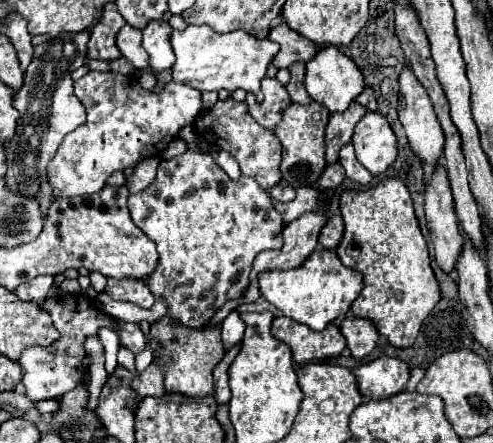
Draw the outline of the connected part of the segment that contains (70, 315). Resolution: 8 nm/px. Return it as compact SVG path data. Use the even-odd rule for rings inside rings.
M57 289L45 301L41 301L39 307L51 315L53 325L61 331L61 337L47 347L27 347L21 355L21 359L19 359L19 365L25 371L23 373L25 393L33 401L61 397L61 395L65 395L67 391L71 391L79 385L81 375L83 375L83 371L81 371L83 369L83 359L85 359L83 343L85 343L87 337L97 335L97 331L101 327L115 329L117 335L119 335L119 343L123 347L127 347L133 355L137 355L145 349L145 335L143 335L139 323L125 323L125 321L113 319L111 315L101 311L97 307L97 303L91 301L85 293L63 293L61 289Z

